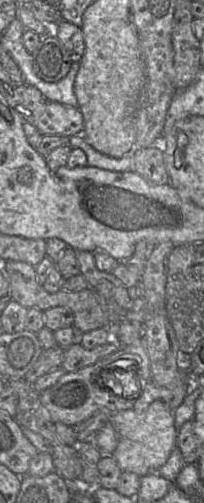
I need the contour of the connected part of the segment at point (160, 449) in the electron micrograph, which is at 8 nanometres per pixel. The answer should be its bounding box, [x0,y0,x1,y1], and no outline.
[109,400,178,477]

